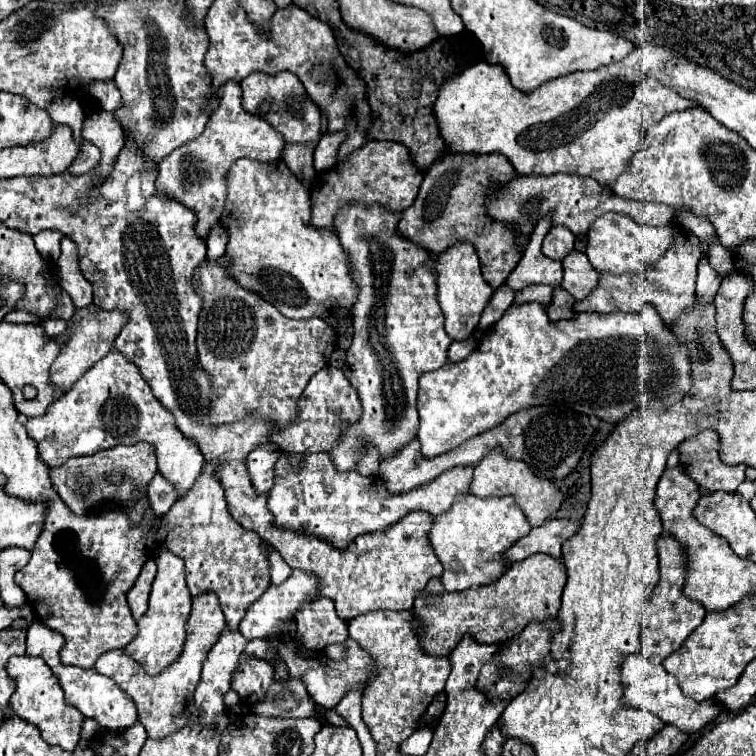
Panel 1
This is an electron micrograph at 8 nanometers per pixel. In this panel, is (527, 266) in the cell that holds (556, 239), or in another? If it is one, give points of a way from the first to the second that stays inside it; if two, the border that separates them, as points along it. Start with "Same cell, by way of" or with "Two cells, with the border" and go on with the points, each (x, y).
Two cells, with the border (551, 228), (544, 237), (542, 253), (550, 259), (562, 262)

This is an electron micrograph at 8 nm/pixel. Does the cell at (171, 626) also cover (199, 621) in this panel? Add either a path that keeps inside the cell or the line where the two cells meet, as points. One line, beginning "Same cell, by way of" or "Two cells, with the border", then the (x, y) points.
Two cells, with the border (169, 666), (174, 661), (177, 661), (178, 657), (182, 654), (187, 635), (187, 622), (191, 615), (193, 596)

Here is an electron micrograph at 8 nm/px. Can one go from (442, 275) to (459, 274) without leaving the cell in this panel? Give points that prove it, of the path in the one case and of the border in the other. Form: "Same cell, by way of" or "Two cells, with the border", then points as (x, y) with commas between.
Same cell, by way of (450, 276)

